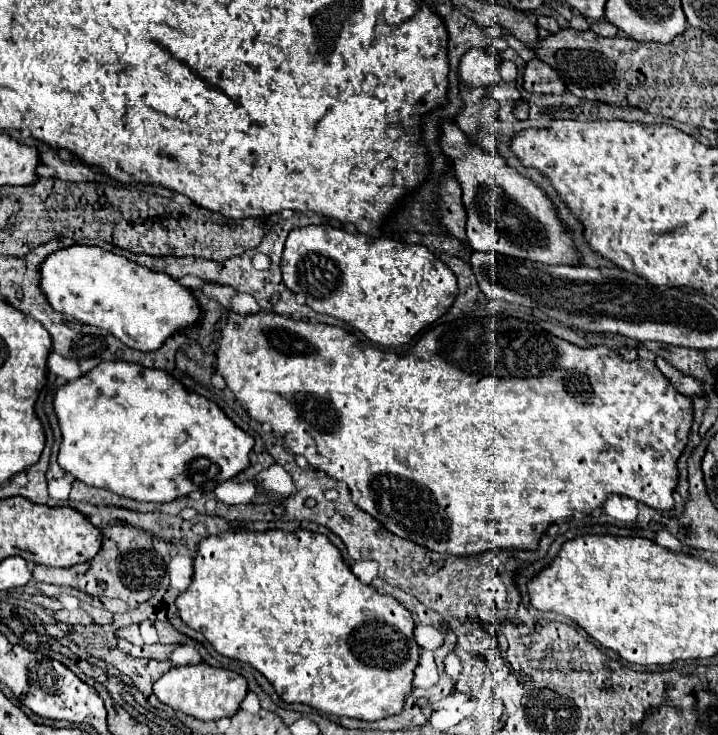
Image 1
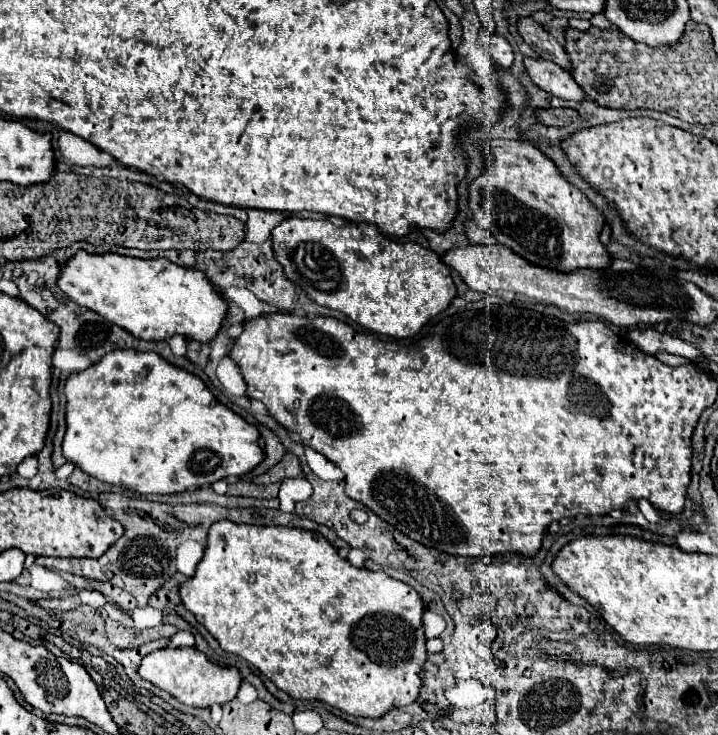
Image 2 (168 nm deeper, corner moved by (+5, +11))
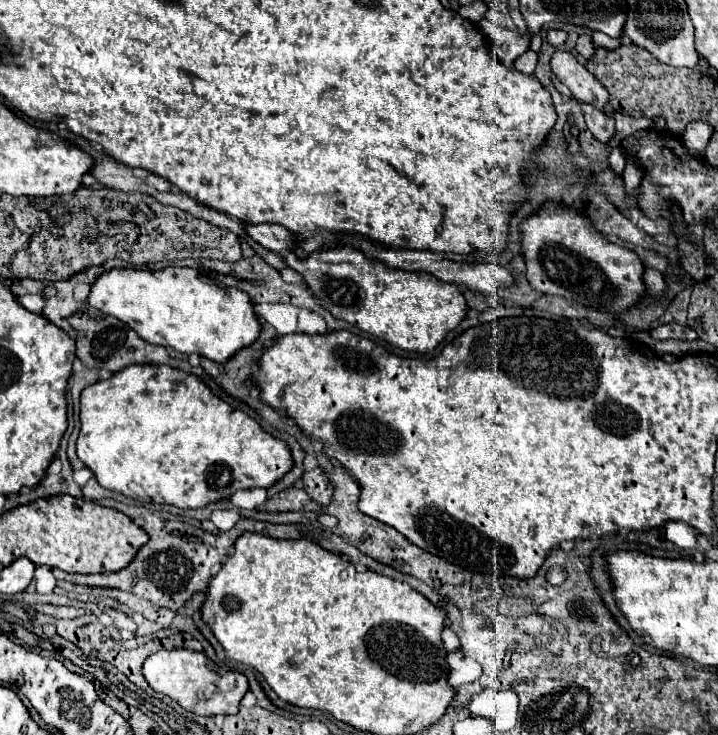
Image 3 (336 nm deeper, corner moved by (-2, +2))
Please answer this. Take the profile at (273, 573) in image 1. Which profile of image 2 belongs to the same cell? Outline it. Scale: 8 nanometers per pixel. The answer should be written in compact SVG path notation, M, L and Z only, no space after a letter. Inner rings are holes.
M233 521L213 523L209 531L209 539L207 539L205 557L197 565L195 575L181 585L181 599L183 599L183 605L195 615L195 619L219 641L223 651L235 653L243 657L245 661L249 661L265 677L269 677L277 685L277 689L285 691L293 699L317 699L317 701L323 701L355 717L379 719L395 707L405 707L405 705L415 703L423 687L421 671L427 661L427 649L425 649L427 639L425 639L423 621L421 621L423 611L425 611L425 603L421 595L407 583L397 581L381 571L375 573L375 571L353 567L347 559L341 559L339 553L331 547L331 543L319 533L305 531L305 529L291 529L291 527L243 525L243 523L233 523Z

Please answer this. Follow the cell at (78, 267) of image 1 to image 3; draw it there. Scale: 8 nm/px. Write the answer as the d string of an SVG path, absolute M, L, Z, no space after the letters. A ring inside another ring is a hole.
M112 268L90 284L86 302L102 314L116 316L126 322L142 340L150 344L170 346L184 354L196 352L216 362L224 362L236 350L250 346L260 332L252 302L244 292L238 288L202 282L194 268Z

